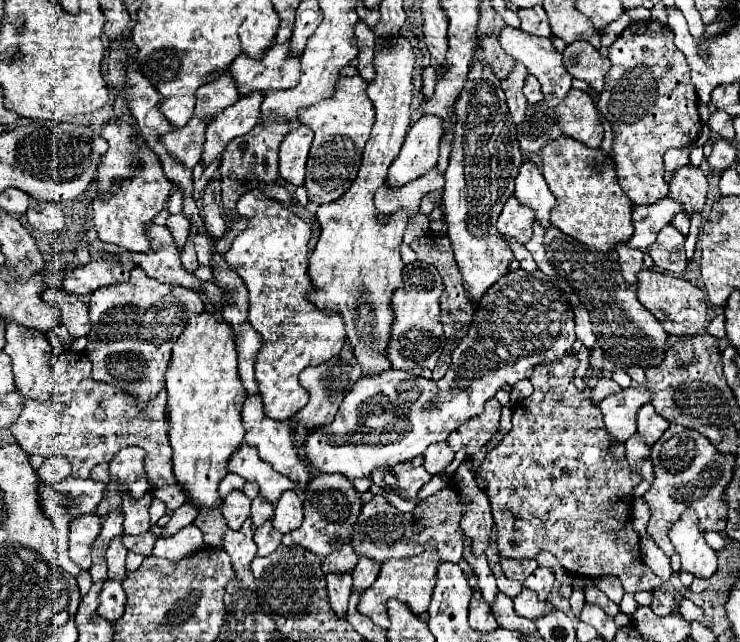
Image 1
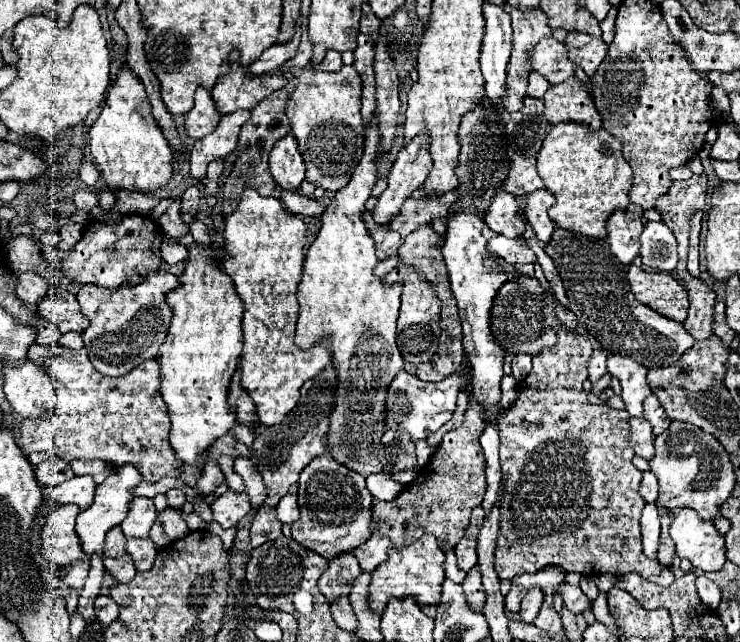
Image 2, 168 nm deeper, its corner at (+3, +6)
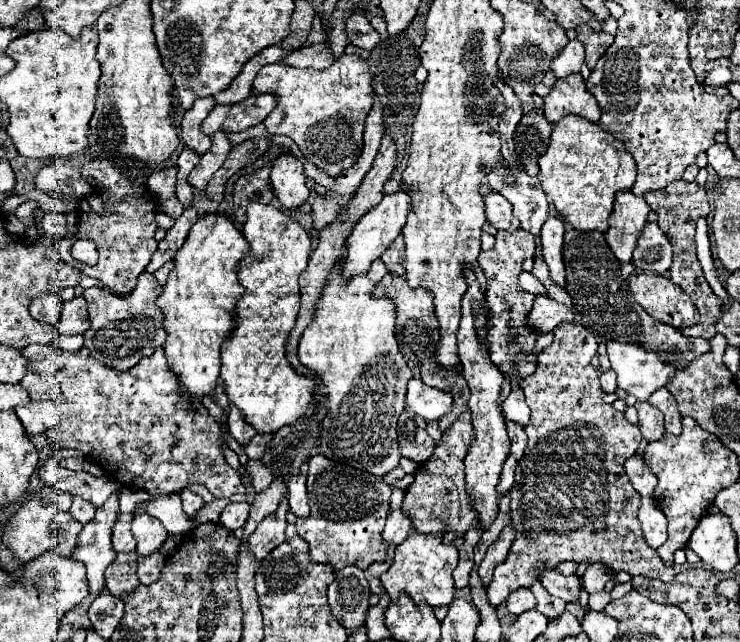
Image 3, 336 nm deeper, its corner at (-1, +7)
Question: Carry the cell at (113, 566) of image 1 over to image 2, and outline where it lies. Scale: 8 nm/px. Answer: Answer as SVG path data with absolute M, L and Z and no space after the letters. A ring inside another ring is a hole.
M114 526L108 534L106 534L106 548L104 554L110 558L118 558L126 554L126 536L122 534L120 526Z

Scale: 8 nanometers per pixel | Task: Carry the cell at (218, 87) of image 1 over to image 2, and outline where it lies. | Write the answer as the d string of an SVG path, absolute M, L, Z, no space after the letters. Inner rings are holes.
M196 90L196 104L194 108L186 114L184 128L192 140L200 140L206 134L210 134L220 120L220 114L212 102L210 90Z

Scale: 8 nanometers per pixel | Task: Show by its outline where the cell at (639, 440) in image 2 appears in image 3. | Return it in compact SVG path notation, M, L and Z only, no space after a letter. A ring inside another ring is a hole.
M636 403L638 409L638 427L640 433L646 441L660 441L660 437L664 437L664 415L652 407L650 403Z

